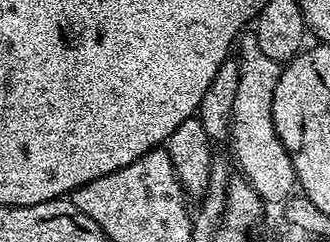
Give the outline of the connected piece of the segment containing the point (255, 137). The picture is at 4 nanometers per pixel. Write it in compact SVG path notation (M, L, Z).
M244 33L238 39L237 50L243 53L243 58L239 62L237 97L233 99L230 153L233 155L234 165L243 169L240 170L242 177L258 192L264 203L283 204L296 193L297 179L293 160L285 144L281 144L277 128L273 124L273 92L277 92L281 66L280 63L269 60L269 56L265 56L265 52L257 48L254 33Z

